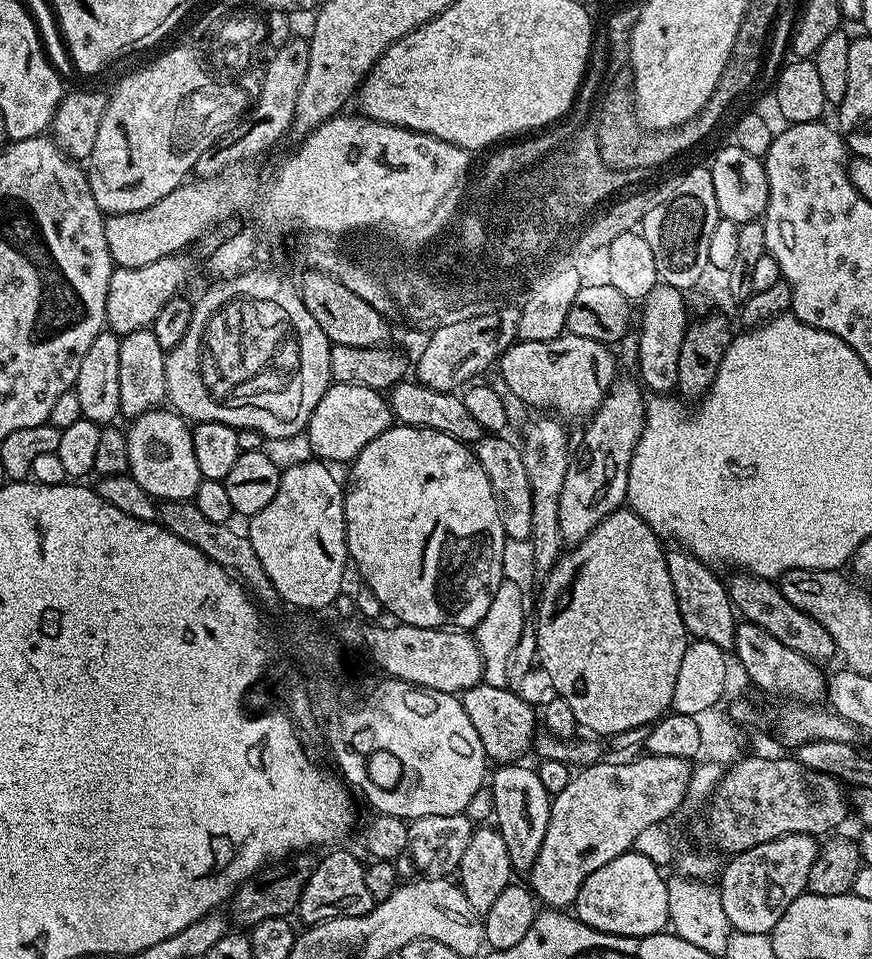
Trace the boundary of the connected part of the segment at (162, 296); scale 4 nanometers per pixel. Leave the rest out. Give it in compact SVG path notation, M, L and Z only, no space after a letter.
M184 254L163 256L150 266L138 266L137 268L113 267L106 294L107 327L119 337L130 334L134 330L151 328L162 306L166 306L166 302L170 302L175 296L185 291L184 283L188 280L186 257L187 255Z

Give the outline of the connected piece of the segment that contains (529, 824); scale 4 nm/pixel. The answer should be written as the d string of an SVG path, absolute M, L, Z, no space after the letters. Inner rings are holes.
M518 762L499 765L495 769L496 772L494 770L491 773L490 788L492 784L492 802L497 812L504 816L507 826L510 828L526 827L526 830L509 830L506 827L502 830L502 834L513 869L530 870L537 860L542 841L546 836L546 828L549 826L551 796L542 785L539 771L522 765Z

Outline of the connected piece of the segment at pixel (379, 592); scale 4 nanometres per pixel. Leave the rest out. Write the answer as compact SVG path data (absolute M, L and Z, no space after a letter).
M393 426L378 434L374 442L370 442L356 455L356 459L350 464L350 475L344 494L344 529L348 535L348 554L354 568L356 564L355 571L370 586L370 590L374 590L378 602L382 602L384 612L388 614L393 612L396 615L395 619L402 624L423 628L475 629L486 614L486 610L490 610L490 602L494 602L494 590L498 590L498 586L506 578L504 572L506 537L500 507L490 486L490 478L486 478L486 470L482 470L480 459L469 445L450 438L450 434L442 434L438 430Z

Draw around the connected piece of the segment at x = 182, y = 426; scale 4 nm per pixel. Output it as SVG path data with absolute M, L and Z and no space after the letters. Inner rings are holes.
M167 407L152 408L146 414L135 417L127 425L130 462L128 472L157 502L165 500L192 500L202 479L198 470L198 458L194 458L194 442L189 421Z

